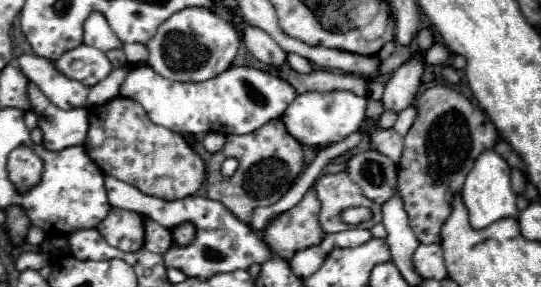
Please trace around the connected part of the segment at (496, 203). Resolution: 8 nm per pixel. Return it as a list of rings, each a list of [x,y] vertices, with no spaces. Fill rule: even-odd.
[[[486,150],[478,156],[472,172],[466,176],[466,184],[462,190],[462,200],[470,212],[470,226],[480,230],[486,228],[502,218],[516,218],[518,208],[516,208],[516,194],[512,192],[510,186],[510,166],[508,162],[496,154],[494,150]]]

